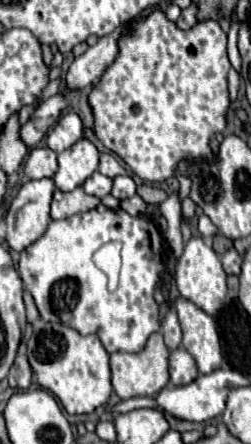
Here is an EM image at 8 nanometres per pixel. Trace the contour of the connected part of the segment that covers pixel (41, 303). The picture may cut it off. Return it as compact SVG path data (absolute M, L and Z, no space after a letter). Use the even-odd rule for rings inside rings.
M89 210L65 220L51 220L47 232L21 252L19 272L33 294L43 320L63 322L79 334L95 334L109 354L139 352L147 338L161 330L159 306L153 290L163 272L163 238L145 216L129 216L125 210ZM107 242L121 242L121 272L115 292L107 288L107 276L95 266L93 254Z

